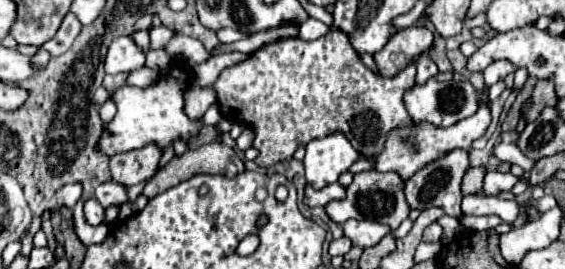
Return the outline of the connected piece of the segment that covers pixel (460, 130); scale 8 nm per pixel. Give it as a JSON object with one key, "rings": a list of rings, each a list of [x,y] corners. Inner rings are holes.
{"rings":[[[479,107],[479,111],[469,117],[469,119],[463,119],[451,127],[445,127],[445,129],[437,129],[429,123],[423,123],[423,125],[409,125],[409,127],[403,127],[403,129],[393,129],[387,137],[387,143],[385,143],[385,149],[383,153],[375,155],[373,161],[375,161],[375,169],[377,171],[395,171],[399,173],[405,181],[421,167],[425,167],[427,163],[443,157],[445,153],[453,151],[453,149],[469,149],[471,143],[475,139],[481,139],[487,131],[491,123],[491,113],[489,113],[489,107]]]}

